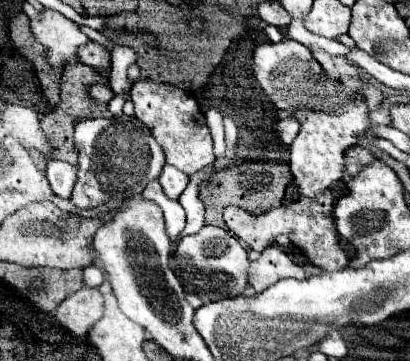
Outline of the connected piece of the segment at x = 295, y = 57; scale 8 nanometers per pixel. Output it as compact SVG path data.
M284 38L278 44L266 42L256 46L252 68L258 84L272 104L278 110L294 110L294 116L302 122L300 134L290 144L290 170L300 194L314 196L340 180L344 152L354 146L358 142L356 136L368 128L366 102L360 102L356 94L342 84L328 80L312 52L290 38Z

